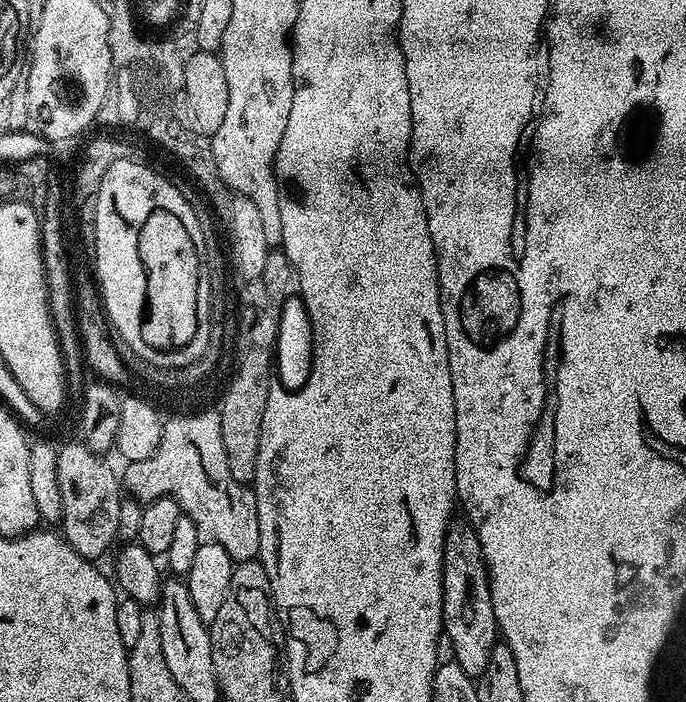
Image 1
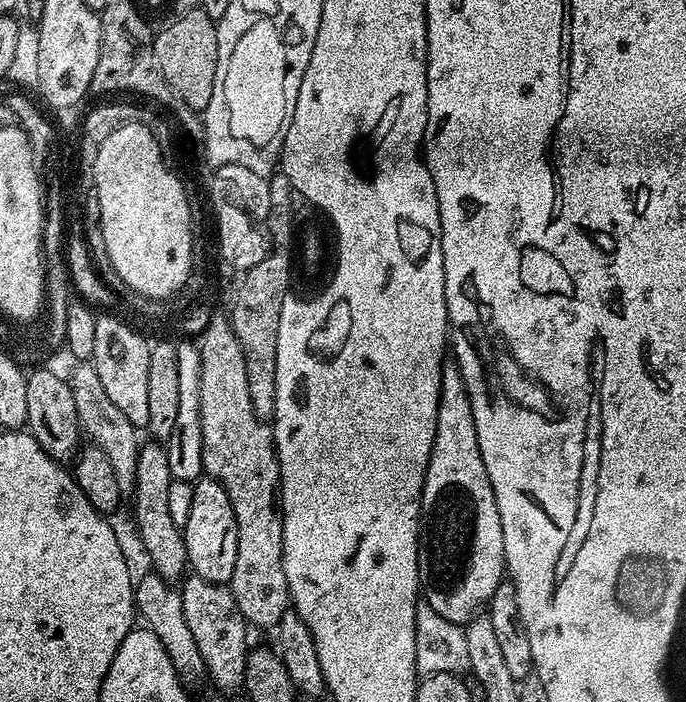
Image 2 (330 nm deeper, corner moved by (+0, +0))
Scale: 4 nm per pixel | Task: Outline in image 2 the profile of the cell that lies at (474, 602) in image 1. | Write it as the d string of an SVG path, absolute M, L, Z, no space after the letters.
M452 362L445 363L440 375L438 426L434 430L434 450L430 450L430 462L426 466L424 489L420 499L418 570L423 603L442 614L446 622L461 626L481 615L494 590L498 590L498 586L506 580L502 518L498 514L494 486L490 486L490 474L486 474L486 462L482 462L482 450L478 450L474 410L470 406L460 369Z

